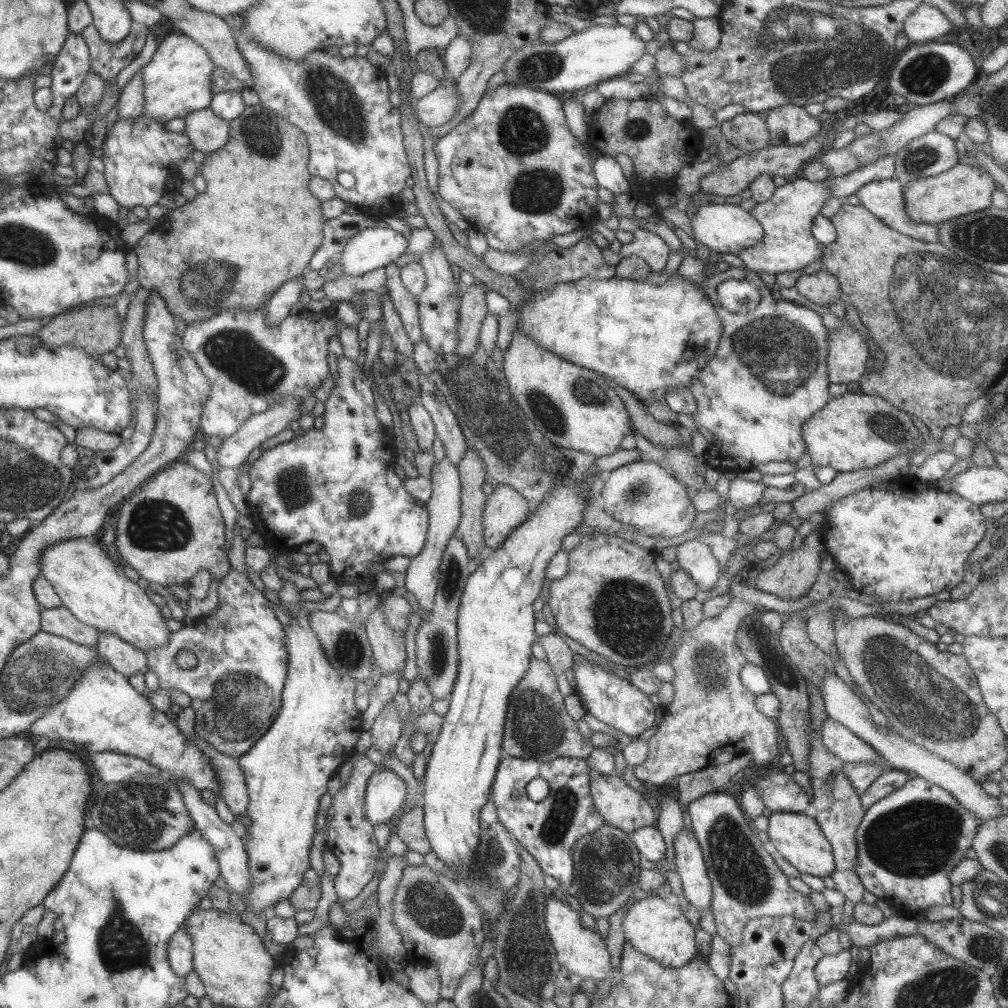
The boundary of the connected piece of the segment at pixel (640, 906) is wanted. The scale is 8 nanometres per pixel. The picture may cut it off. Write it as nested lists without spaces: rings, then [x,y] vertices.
[[[650,896],[637,899],[627,910],[622,922],[624,940],[629,940],[631,946],[659,962],[661,966],[669,968],[681,968],[689,960],[696,957],[694,929],[683,912],[677,906],[669,906],[659,896]]]

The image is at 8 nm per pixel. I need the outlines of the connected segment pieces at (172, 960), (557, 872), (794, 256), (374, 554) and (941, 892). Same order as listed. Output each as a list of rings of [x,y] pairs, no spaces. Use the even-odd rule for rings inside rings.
[[[183,926],[171,934],[165,953],[167,953],[167,963],[175,975],[183,979],[192,971],[193,947],[191,947],[191,939],[185,933]]]
[[[509,756],[499,761],[490,787],[499,823],[505,827],[506,832],[519,845],[519,848],[523,848],[535,860],[543,874],[555,878],[561,886],[569,886],[573,880],[572,872],[574,868],[571,856],[574,843],[578,839],[589,837],[596,828],[605,824],[603,818],[595,809],[590,796],[590,781],[592,780],[590,776],[591,770],[586,763],[586,759],[557,757],[549,760],[549,762],[537,762],[533,759],[525,760],[525,758]],[[537,777],[544,779],[549,785],[549,794],[541,802],[529,800],[524,790],[525,784]]]
[[[798,176],[793,182],[785,182],[782,186],[775,187],[769,200],[755,204],[750,212],[761,224],[763,237],[755,245],[736,254],[743,262],[744,269],[775,275],[779,272],[801,270],[811,262],[821,260],[824,245],[813,238],[810,228],[813,218],[820,213],[824,203],[831,196],[827,190],[829,180],[830,177],[811,182]]]
[[[343,356],[337,357],[338,378],[336,384],[331,389],[326,402],[326,412],[324,413],[324,426],[320,430],[315,428],[304,430],[303,434],[294,436],[291,441],[277,444],[269,449],[265,449],[253,463],[248,466],[248,479],[250,489],[246,495],[246,501],[250,510],[250,520],[254,524],[254,532],[265,538],[267,544],[274,545],[280,552],[289,549],[290,546],[299,546],[303,543],[316,543],[322,547],[323,552],[329,556],[328,564],[332,580],[348,591],[354,591],[361,584],[371,585],[374,576],[371,566],[383,563],[391,556],[408,556],[409,558],[419,554],[423,548],[428,531],[428,510],[426,507],[418,506],[415,499],[405,491],[403,481],[393,473],[395,464],[395,447],[392,434],[389,434],[383,426],[379,424],[375,416],[375,404],[371,384],[367,380],[362,368],[357,366],[355,361],[348,360]]]
[[[915,777],[907,780],[898,790],[883,796],[864,812],[855,829],[855,871],[865,890],[883,899],[897,914],[919,916],[927,906],[949,906],[949,872],[971,847],[977,833],[977,824],[982,820],[968,812],[943,788]]]

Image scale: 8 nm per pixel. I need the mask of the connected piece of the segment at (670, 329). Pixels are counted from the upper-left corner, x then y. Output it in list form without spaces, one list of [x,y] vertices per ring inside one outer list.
[[[650,271],[640,280],[627,278],[591,279],[583,277],[559,283],[534,292],[519,306],[516,330],[559,359],[589,368],[611,379],[645,401],[663,401],[665,394],[675,388],[690,388],[691,378],[712,358],[719,343],[722,325],[711,302],[700,292],[697,284],[685,280],[679,272]]]

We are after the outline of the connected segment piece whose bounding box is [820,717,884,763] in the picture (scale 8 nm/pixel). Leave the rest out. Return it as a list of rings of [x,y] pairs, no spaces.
[[[828,717],[822,722],[820,741],[831,754],[845,763],[873,762],[873,760],[884,762],[875,749],[857,738],[843,724],[839,724]]]

